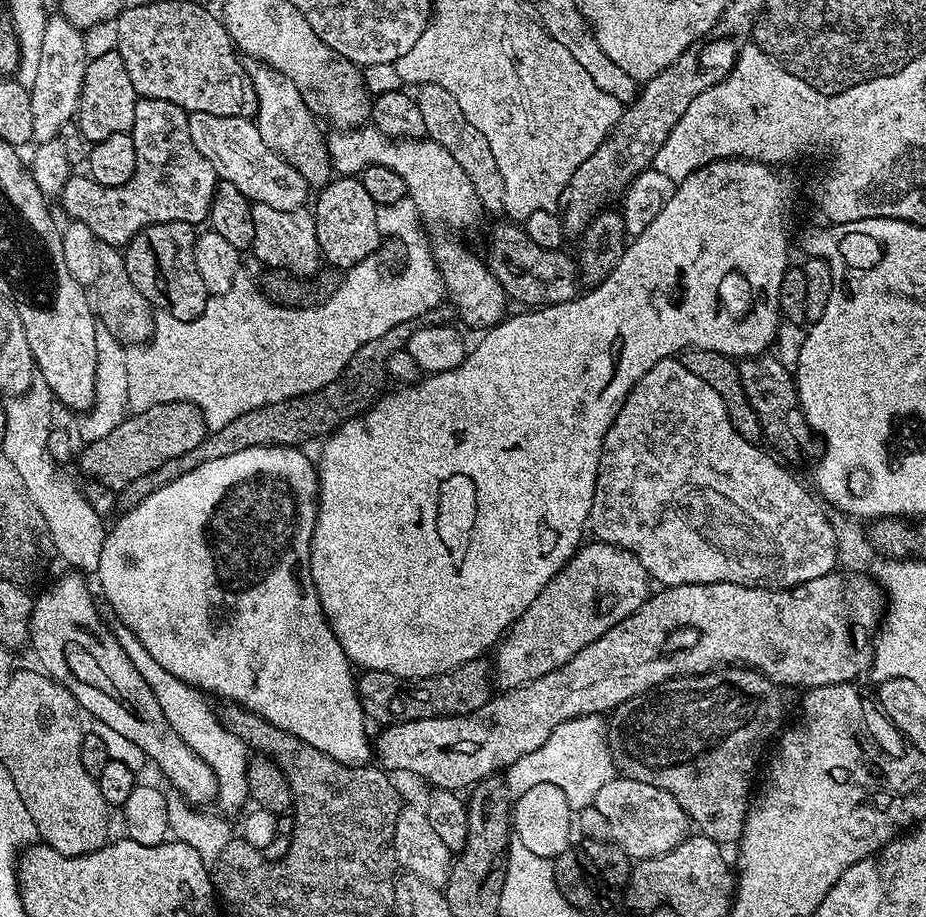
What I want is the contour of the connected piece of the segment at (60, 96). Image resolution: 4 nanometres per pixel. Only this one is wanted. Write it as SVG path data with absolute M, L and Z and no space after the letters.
M49 15L46 22L46 34L42 34L42 58L38 58L38 75L34 78L34 86L30 90L30 111L32 118L32 140L36 144L57 139L62 126L73 123L80 107L80 91L84 81L84 71L88 65L89 53L84 53L85 33L71 24L65 16Z

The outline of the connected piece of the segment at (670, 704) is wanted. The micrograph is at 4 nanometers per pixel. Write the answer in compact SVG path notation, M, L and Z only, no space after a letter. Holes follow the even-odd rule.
M724 666L719 670L709 670L700 673L698 676L678 676L668 678L665 684L660 684L657 688L649 687L640 696L635 696L632 700L627 700L619 704L617 708L612 709L606 720L606 739L609 748L612 751L612 762L615 769L621 777L638 782L646 782L650 786L658 786L658 790L666 790L682 806L682 810L687 812L689 817L695 818L696 824L701 833L704 833L716 841L721 846L735 845L739 841L740 835L744 832L744 824L748 820L750 811L750 799L748 800L748 791L752 788L752 775L756 772L756 763L760 760L760 755L764 752L764 747L768 744L768 739L785 727L784 719L788 716L788 706L784 698L785 689L781 685L760 675L754 668L747 666ZM728 804L728 816L708 816L715 808L724 808Z

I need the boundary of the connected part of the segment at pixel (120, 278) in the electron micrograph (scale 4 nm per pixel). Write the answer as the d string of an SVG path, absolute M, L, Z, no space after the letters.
M97 243L98 278L87 289L88 300L92 304L92 313L98 323L106 326L114 338L125 346L145 343L152 338L154 327L154 309L152 305L138 294L134 282L130 282L130 274L126 274L124 253L119 247L111 244Z

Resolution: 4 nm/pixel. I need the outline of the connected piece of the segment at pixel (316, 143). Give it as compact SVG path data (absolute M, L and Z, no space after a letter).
M252 62L246 68L252 79L254 94L258 94L258 110L254 123L258 134L262 134L262 142L270 146L270 150L283 158L290 167L298 170L308 183L309 189L319 190L333 179L334 169L328 153L328 141L325 133L320 133L317 117L310 111L304 96L295 88L281 72L274 72L266 64Z

